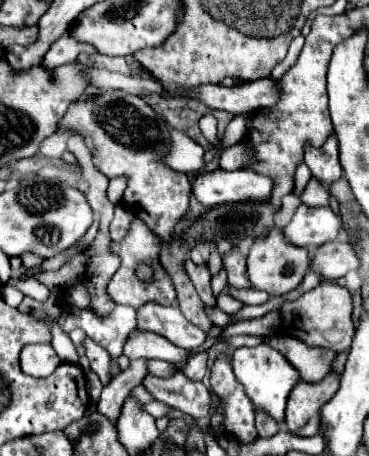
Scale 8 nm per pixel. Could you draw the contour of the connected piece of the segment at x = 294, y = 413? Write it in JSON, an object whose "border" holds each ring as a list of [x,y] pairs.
{"border":[[[332,373],[318,383],[300,381],[288,397],[286,419],[284,419],[286,429],[300,437],[318,435],[320,407],[336,393],[336,389],[338,389],[338,377]]]}

